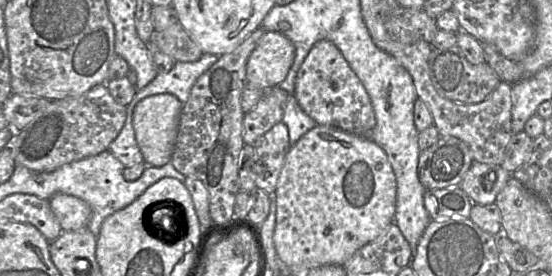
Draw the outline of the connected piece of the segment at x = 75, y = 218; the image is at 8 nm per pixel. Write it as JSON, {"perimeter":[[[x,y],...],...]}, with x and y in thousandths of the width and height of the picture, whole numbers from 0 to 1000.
{"perimeter":[[[103,699],[89,721],[91,750],[114,837],[159,822],[163,746],[149,721]]]}

